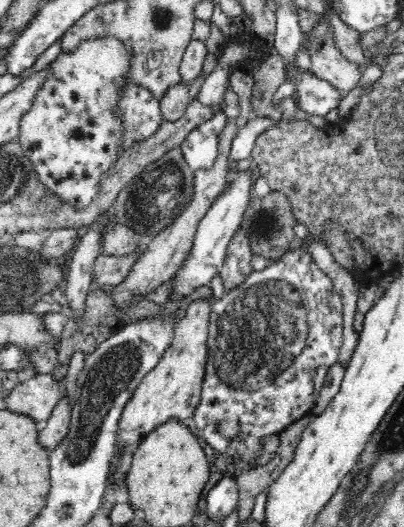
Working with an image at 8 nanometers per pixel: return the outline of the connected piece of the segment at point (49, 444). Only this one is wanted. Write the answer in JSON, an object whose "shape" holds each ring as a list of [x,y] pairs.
{"shape":[[[64,390],[64,394],[62,394],[58,404],[56,404],[56,407],[50,414],[46,426],[40,432],[37,432],[36,441],[45,450],[56,449],[60,445],[60,440],[68,432],[71,420],[71,407],[69,402],[70,398],[68,398],[68,394]]]}

